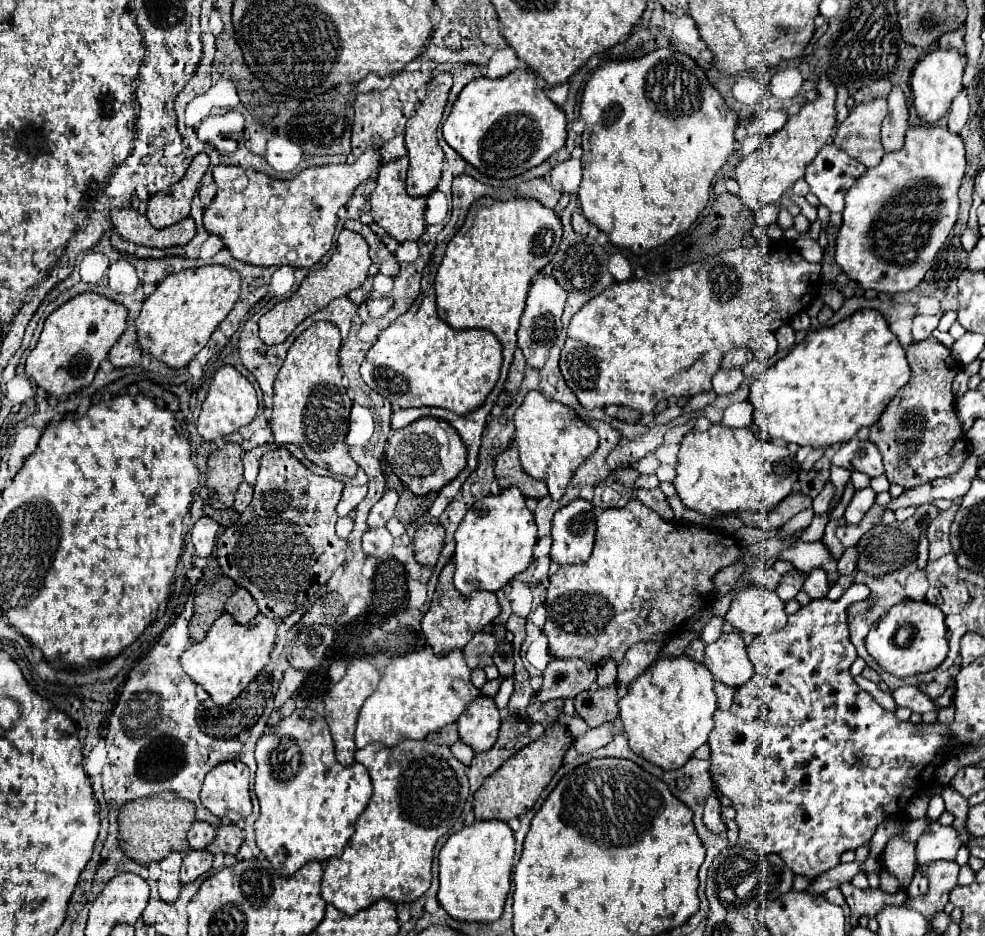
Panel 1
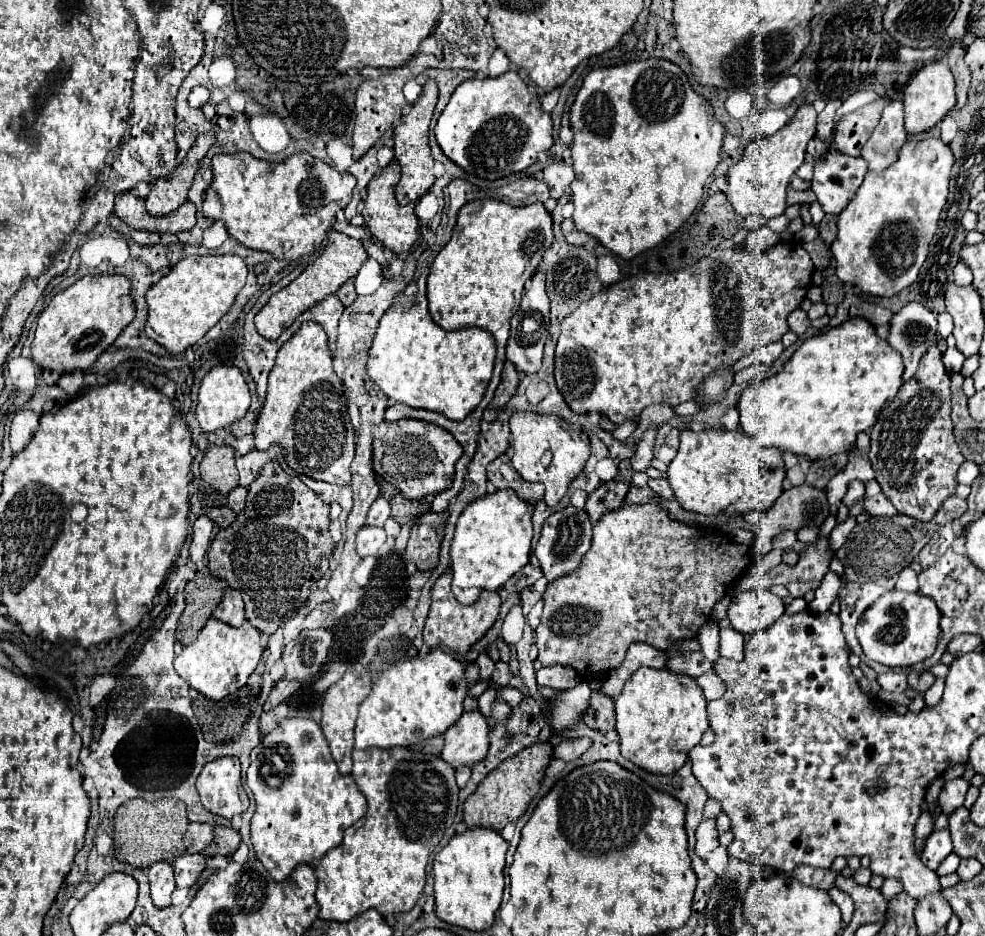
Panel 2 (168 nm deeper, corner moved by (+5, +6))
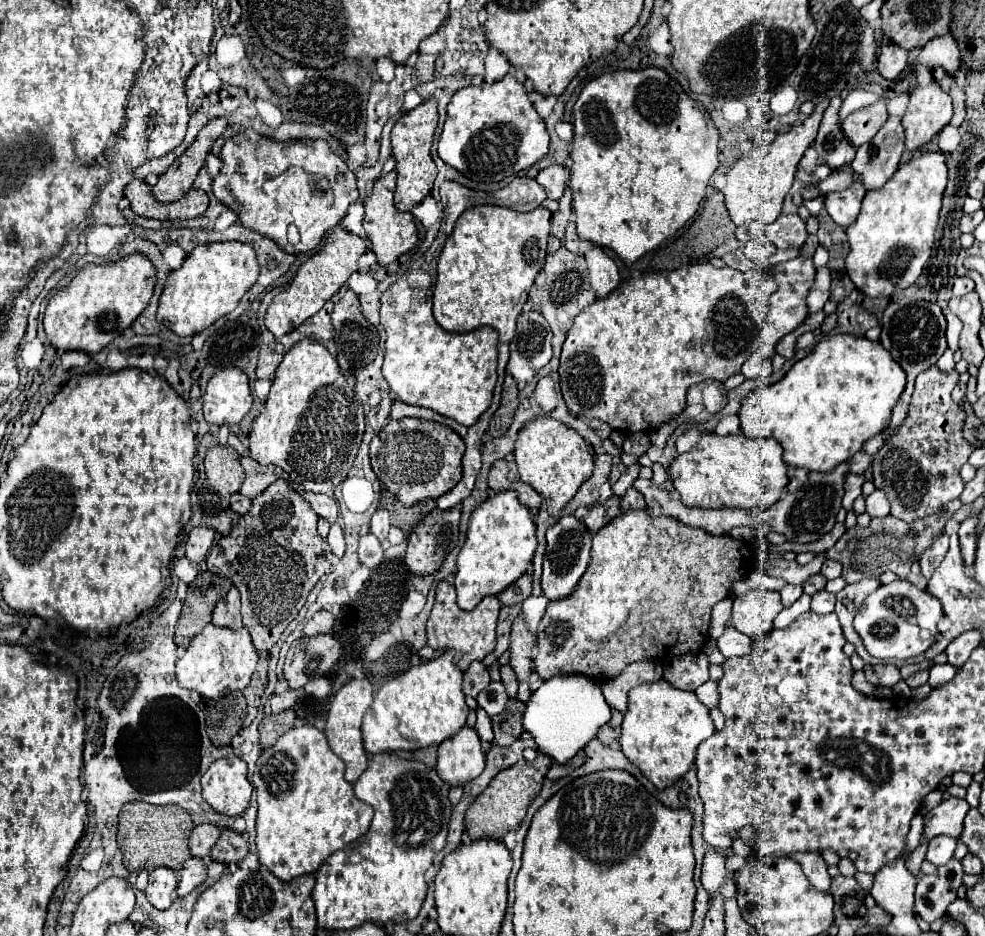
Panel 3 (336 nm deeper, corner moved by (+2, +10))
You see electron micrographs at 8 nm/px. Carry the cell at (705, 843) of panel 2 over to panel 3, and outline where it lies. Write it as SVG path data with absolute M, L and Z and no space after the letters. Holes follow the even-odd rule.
M712 849L704 857L704 867L702 867L702 885L704 889L712 895L722 889L722 879L726 875L726 859L720 851Z

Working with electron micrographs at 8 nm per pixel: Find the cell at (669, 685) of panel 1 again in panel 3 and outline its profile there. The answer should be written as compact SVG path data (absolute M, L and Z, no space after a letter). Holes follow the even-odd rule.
M660 679L650 685L638 685L628 693L620 747L658 789L664 789L692 767L696 747L712 733L714 723L710 709L698 701L696 693L674 689L674 685L666 685L666 681Z

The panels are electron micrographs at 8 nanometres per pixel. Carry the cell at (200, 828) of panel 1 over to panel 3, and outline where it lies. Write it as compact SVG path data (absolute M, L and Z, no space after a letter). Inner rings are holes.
M196 825L190 835L190 853L194 857L206 859L218 837L220 837L220 829L216 825Z

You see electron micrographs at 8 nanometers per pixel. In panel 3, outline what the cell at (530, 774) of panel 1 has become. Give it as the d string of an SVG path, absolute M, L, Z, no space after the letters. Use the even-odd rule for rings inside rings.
M538 753L538 757L534 761L524 761L524 763L512 765L510 769L504 769L502 773L498 773L490 781L488 789L482 795L478 795L474 799L474 803L470 805L470 809L466 811L466 831L470 833L472 841L476 841L480 837L502 839L512 827L520 825L526 817L528 805L540 793L542 781L544 781L550 765L552 765L550 757L546 757L544 753Z

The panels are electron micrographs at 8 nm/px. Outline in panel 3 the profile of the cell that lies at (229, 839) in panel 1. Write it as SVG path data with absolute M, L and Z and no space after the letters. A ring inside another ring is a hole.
M222 829L218 843L212 849L212 859L222 863L240 863L248 853L248 837L232 829Z

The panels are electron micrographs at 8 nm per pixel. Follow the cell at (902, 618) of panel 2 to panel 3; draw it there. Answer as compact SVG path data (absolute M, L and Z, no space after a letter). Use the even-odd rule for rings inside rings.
M894 581L874 591L854 619L854 629L862 637L864 647L876 659L910 659L922 655L938 635L936 623L942 617L942 603L928 591L916 589L908 581Z

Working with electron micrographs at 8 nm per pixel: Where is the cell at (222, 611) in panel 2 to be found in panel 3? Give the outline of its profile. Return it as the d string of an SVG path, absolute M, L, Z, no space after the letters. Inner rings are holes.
M230 589L228 595L216 605L212 613L212 623L220 627L240 629L242 627L242 615L240 615L240 595L238 589Z

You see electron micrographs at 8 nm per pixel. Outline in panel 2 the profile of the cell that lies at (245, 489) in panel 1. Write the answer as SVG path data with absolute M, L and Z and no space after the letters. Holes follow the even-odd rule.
M235 487L235 489L229 493L229 503L227 503L227 507L231 507L235 513L243 511L243 509L245 509L245 497L247 497L247 489Z

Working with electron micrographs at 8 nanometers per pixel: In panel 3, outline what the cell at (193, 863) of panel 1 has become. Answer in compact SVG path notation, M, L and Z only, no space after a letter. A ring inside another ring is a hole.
M190 857L188 861L184 861L182 869L178 869L176 875L178 875L176 893L180 897L184 897L206 879L206 861L198 859L198 857Z

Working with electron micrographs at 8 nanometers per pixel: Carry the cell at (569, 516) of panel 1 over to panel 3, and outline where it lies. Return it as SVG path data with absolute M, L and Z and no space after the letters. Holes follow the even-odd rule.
M562 515L548 531L546 531L546 555L544 555L544 573L542 573L542 593L554 601L570 595L584 575L590 563L590 541L592 533L586 529L584 521L574 515Z

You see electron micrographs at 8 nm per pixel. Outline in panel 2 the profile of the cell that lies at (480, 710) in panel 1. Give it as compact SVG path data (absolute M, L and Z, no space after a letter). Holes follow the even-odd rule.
M479 711L463 713L459 721L443 735L445 745L441 759L453 769L463 765L473 767L475 763L483 761L489 749L489 729L487 719Z

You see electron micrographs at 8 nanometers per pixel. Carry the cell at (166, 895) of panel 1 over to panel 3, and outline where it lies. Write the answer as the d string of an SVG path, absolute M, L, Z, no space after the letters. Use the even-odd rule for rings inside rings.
M156 867L150 871L146 897L156 909L168 909L176 897L176 873L170 867Z

